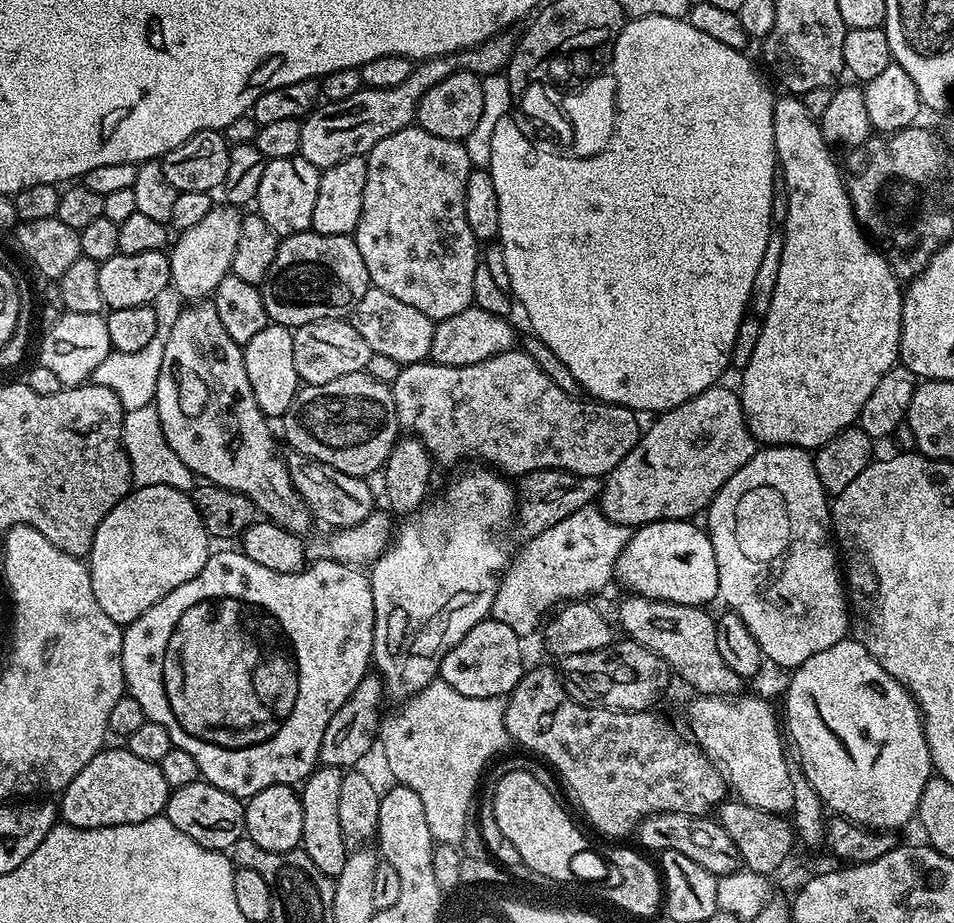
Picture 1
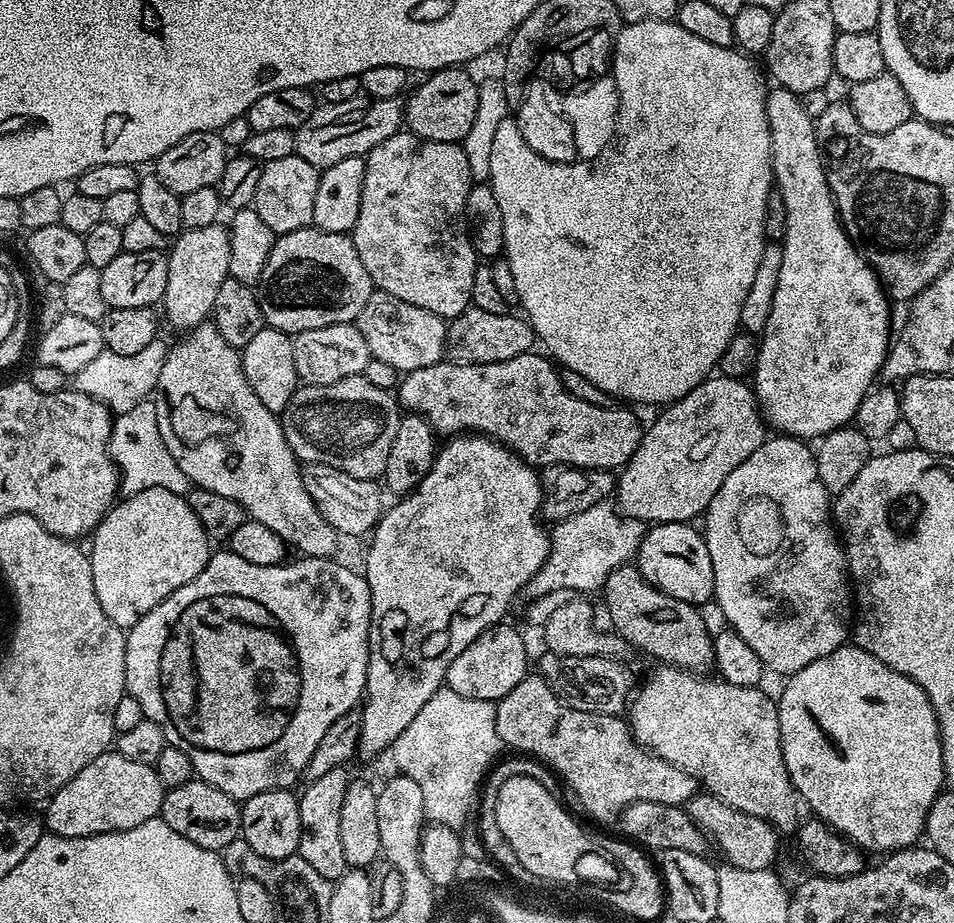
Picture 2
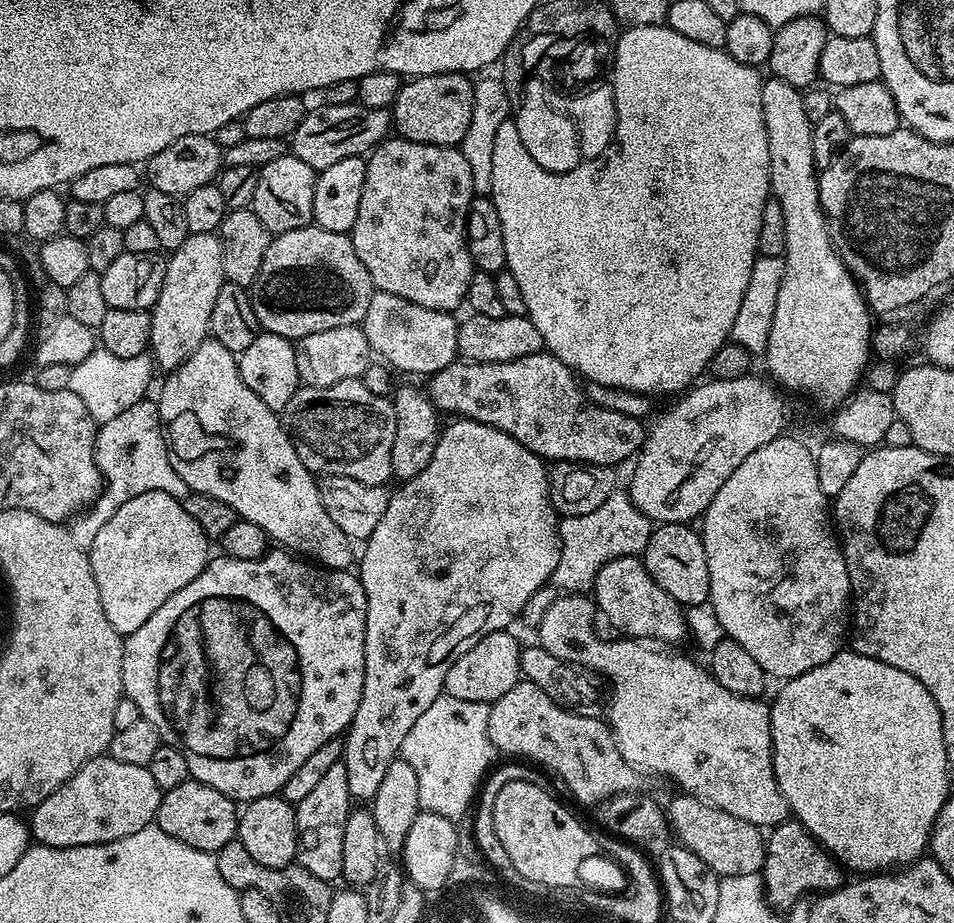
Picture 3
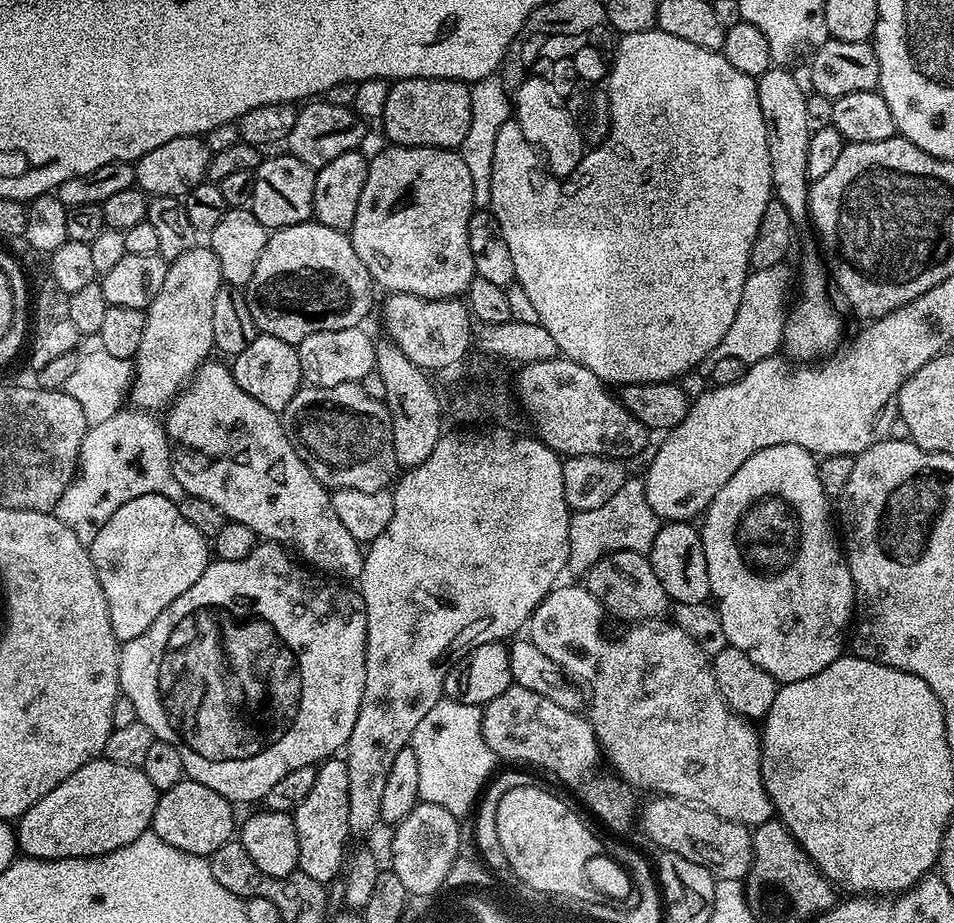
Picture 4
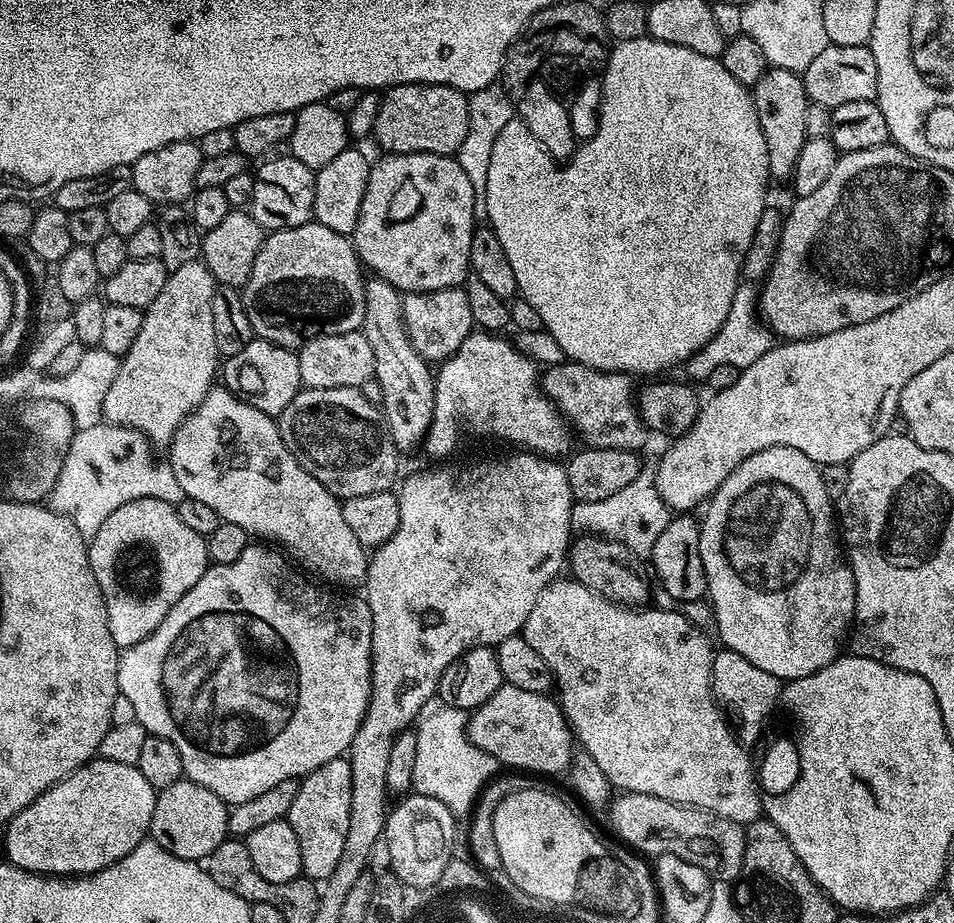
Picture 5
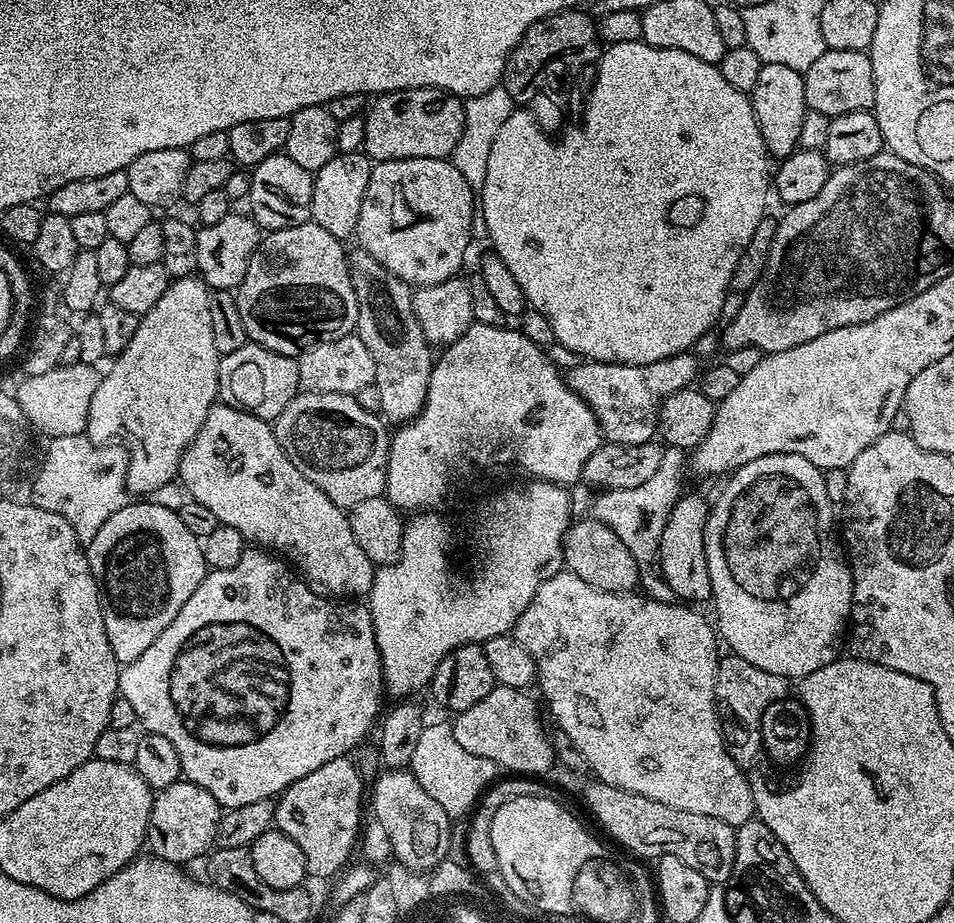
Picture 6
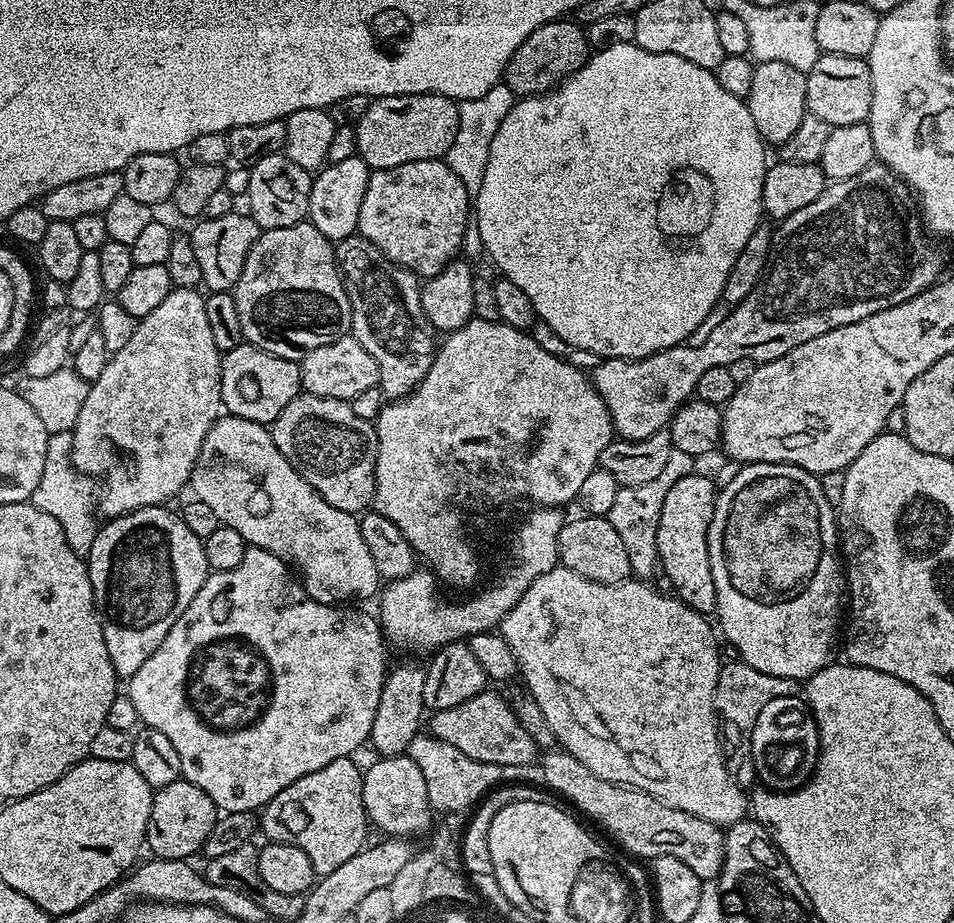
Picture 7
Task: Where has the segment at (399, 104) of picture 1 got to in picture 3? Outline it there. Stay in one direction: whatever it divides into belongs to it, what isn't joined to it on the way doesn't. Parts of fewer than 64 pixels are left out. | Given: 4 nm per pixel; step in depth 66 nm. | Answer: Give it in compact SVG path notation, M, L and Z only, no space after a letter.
M359 102L342 106L321 103L319 107L313 112L312 109L305 111L298 130L290 137L291 155L302 158L306 166L317 170L334 166L334 162L342 162L342 158L371 153L392 128L392 113L386 108L368 108Z

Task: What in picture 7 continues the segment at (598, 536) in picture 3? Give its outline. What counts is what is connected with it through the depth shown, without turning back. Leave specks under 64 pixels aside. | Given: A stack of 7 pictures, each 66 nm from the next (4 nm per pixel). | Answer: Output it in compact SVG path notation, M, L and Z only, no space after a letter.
M677 448L672 449L670 458L666 458L666 466L661 472L642 486L617 487L616 497L612 505L606 509L608 521L618 530L622 537L622 543L626 546L626 554L630 554L632 563L632 576L636 578L652 578L648 576L657 575L658 561L658 518L662 518L662 502L666 502L666 494L670 494L670 486L678 482L678 478L686 478L693 475L694 457L685 454Z

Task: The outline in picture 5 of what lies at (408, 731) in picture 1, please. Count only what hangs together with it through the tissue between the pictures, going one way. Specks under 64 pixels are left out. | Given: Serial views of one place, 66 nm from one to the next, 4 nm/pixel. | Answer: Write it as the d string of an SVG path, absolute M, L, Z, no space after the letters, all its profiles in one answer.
M440 706L437 712L431 712L419 721L420 728L418 724L415 729L418 750L414 754L412 788L423 796L438 798L438 802L442 802L442 806L446 806L446 810L450 810L453 816L467 817L475 809L480 793L497 775L496 759L470 742L469 713L465 709Z

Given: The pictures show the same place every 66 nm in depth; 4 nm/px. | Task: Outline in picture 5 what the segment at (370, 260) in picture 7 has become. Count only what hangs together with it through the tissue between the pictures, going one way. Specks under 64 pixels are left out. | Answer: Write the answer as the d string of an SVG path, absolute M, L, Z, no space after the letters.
M368 278L364 281L364 297L366 310L362 331L366 342L370 342L370 350L374 350L375 378L382 386L380 408L394 438L396 451L407 454L411 448L419 449L423 445L428 427L432 425L436 378L433 369L428 369L431 368L429 361L424 360L410 342L402 318L400 289L385 280Z

